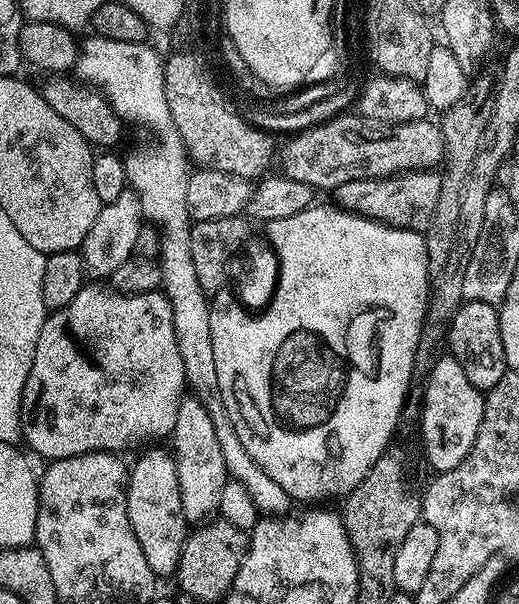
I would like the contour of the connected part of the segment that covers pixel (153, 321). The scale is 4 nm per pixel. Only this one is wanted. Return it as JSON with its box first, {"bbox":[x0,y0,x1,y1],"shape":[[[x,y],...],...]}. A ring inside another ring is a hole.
{"bbox":[20,280,182,460],"shape":[[[100,280],[89,281],[78,292],[78,296],[74,296],[74,300],[66,304],[66,308],[51,311],[42,324],[42,332],[38,336],[38,344],[34,352],[34,364],[30,368],[30,376],[26,380],[26,388],[20,405],[20,429],[23,441],[25,443],[28,441],[27,449],[33,455],[34,453],[41,454],[44,460],[97,452],[121,452],[120,450],[128,450],[131,446],[146,441],[147,438],[167,439],[174,428],[174,420],[178,420],[181,391],[179,392],[180,386],[176,383],[176,374],[178,378],[178,371],[182,367],[182,356],[178,352],[172,305],[169,304],[163,292],[125,292],[123,289],[115,290],[112,286],[104,285],[108,284]]]}

